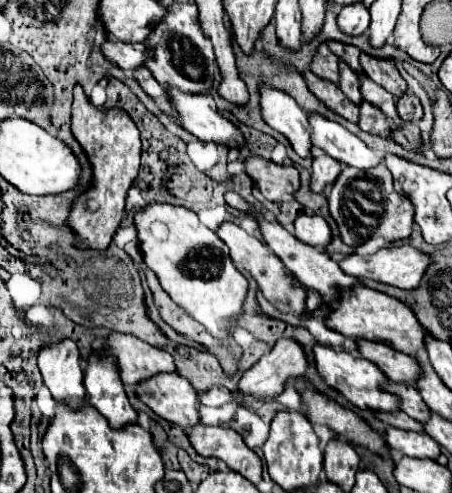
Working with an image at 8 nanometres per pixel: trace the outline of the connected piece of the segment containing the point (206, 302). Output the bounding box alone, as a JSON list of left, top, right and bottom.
[134,202,248,338]

